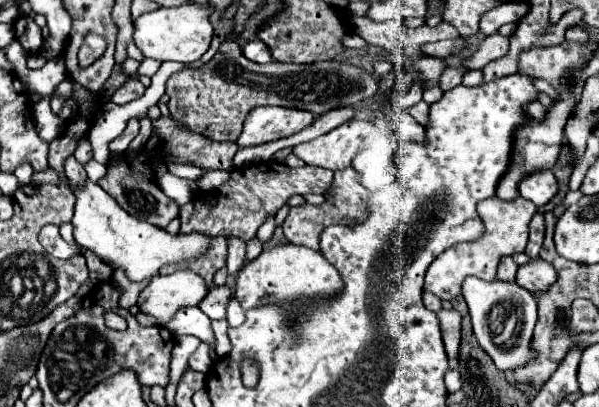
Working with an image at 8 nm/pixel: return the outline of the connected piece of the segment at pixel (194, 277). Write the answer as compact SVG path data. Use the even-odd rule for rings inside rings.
M184 269L154 277L152 283L140 293L138 305L142 313L152 315L160 325L166 325L178 309L198 305L198 301L206 297L208 289L210 287L198 273Z

